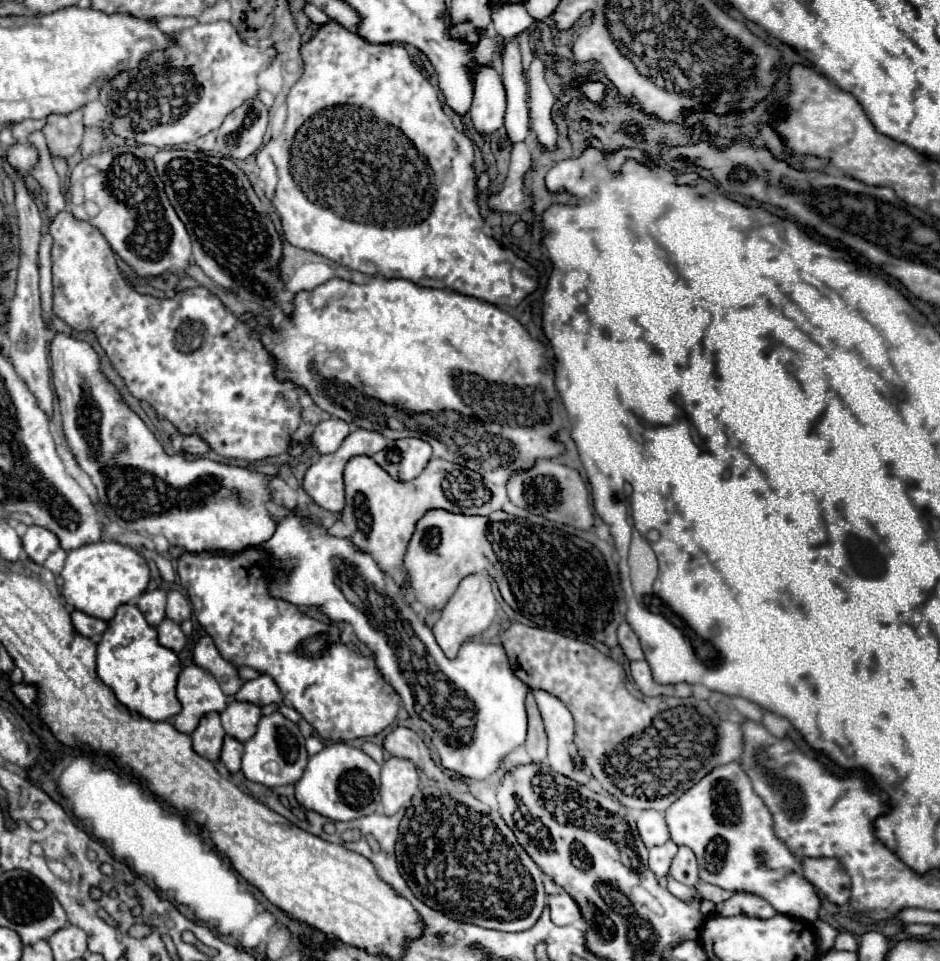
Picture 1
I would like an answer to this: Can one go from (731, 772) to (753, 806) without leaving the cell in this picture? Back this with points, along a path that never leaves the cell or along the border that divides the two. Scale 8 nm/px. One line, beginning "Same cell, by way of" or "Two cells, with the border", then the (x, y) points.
Same cell, by way of (743, 798)

